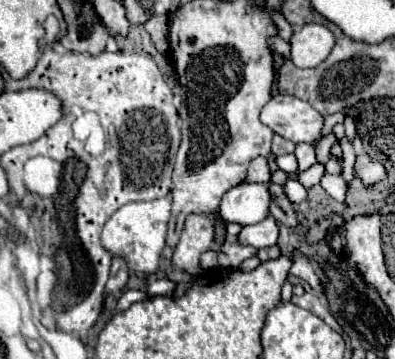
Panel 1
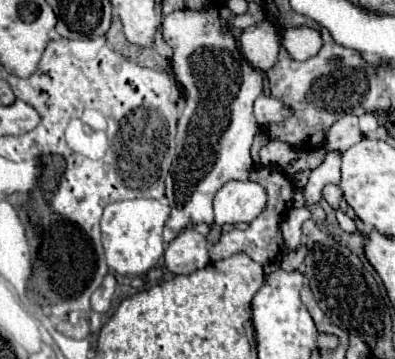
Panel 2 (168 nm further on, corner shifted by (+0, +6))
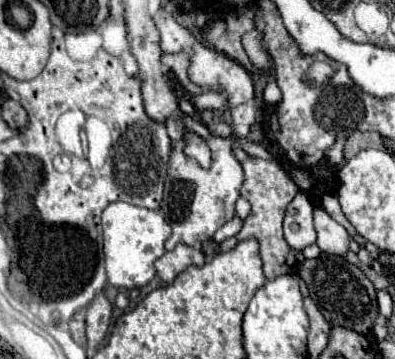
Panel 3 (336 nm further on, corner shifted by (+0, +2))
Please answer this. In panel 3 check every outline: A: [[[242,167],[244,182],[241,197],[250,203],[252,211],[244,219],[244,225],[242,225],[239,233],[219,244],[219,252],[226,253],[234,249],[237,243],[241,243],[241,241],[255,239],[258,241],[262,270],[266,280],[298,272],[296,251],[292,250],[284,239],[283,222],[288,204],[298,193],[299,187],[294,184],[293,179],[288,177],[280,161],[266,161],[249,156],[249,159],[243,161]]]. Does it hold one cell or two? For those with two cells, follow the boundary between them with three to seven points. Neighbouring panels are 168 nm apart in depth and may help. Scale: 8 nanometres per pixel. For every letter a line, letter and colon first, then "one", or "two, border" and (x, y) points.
A: one

